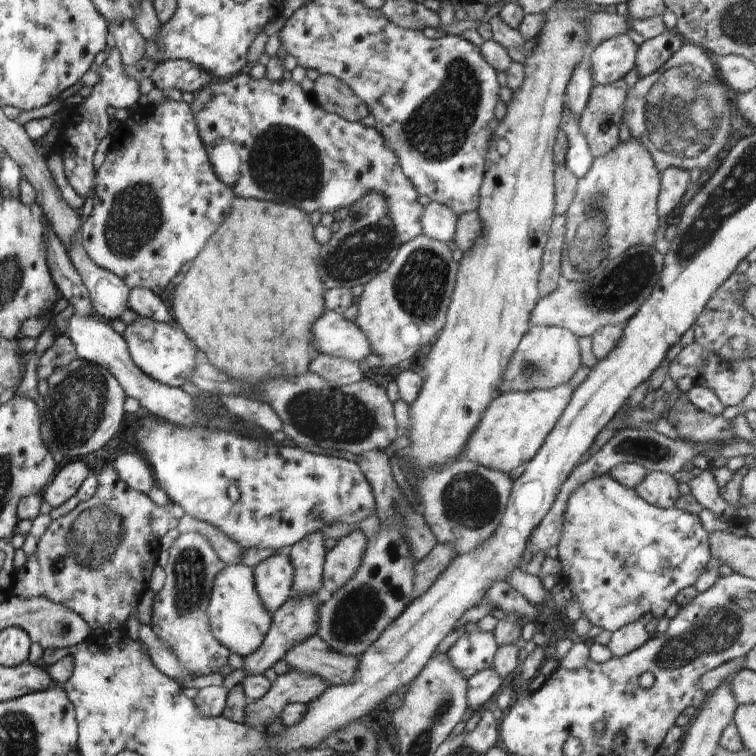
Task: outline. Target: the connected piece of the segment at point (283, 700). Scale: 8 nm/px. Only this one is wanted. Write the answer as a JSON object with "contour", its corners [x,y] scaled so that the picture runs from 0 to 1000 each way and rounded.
{"contour":[[[392,885],[368,893],[352,918],[324,935],[325,958],[345,970],[362,955],[378,933],[417,927],[437,906],[421,893],[409,893]]]}

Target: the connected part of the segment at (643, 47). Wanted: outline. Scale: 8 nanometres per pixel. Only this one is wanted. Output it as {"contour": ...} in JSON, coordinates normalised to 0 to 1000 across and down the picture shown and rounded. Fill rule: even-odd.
{"contour":[[[881,38],[869,49],[853,53],[844,58],[840,74],[840,90],[845,102],[853,102],[870,95],[874,87],[905,58],[899,44]]]}

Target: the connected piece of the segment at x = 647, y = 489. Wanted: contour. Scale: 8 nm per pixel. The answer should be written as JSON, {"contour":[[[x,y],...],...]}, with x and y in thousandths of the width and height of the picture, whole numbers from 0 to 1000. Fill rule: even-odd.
{"contour":[[[860,623],[839,647],[857,667],[874,673],[888,673],[898,657],[897,638],[873,623]]]}

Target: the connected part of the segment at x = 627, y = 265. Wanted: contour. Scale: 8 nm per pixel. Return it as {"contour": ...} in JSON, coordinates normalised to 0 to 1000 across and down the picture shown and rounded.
{"contour":[[[835,325],[813,341],[807,341],[799,357],[772,373],[739,370],[733,386],[712,396],[704,409],[702,431],[746,433],[765,447],[780,444],[799,430],[828,429],[841,415],[862,382],[872,376],[878,337],[866,325]]]}

